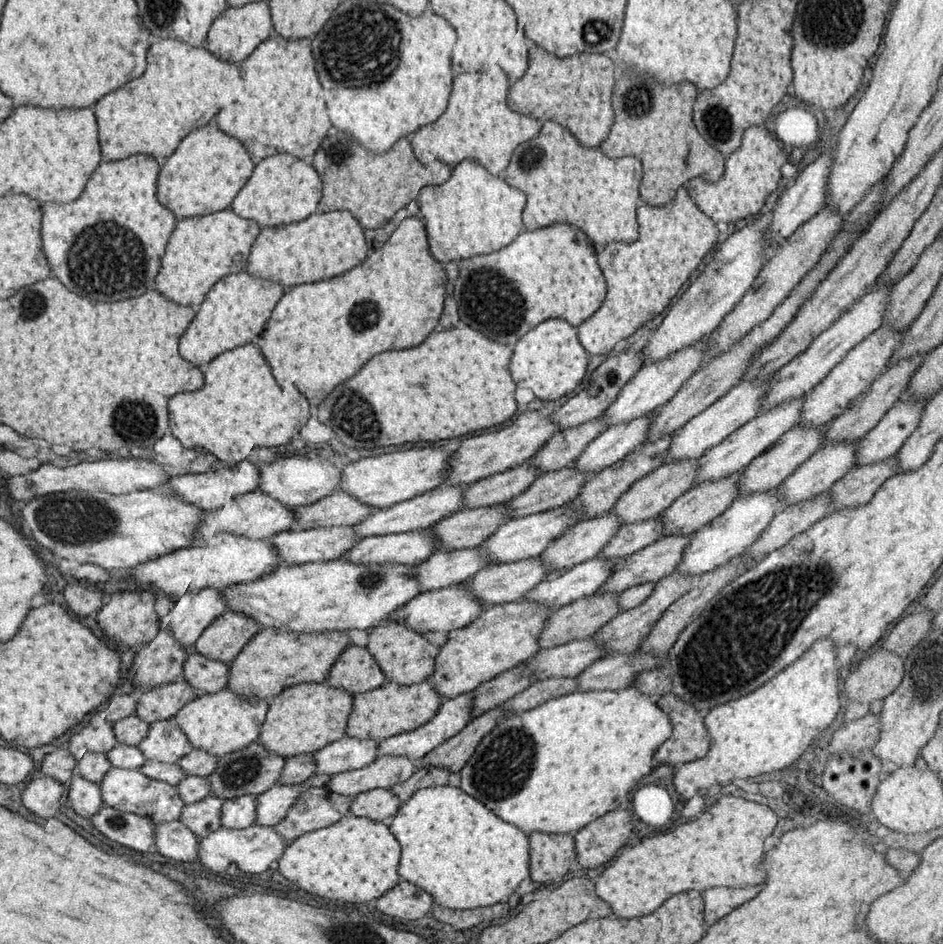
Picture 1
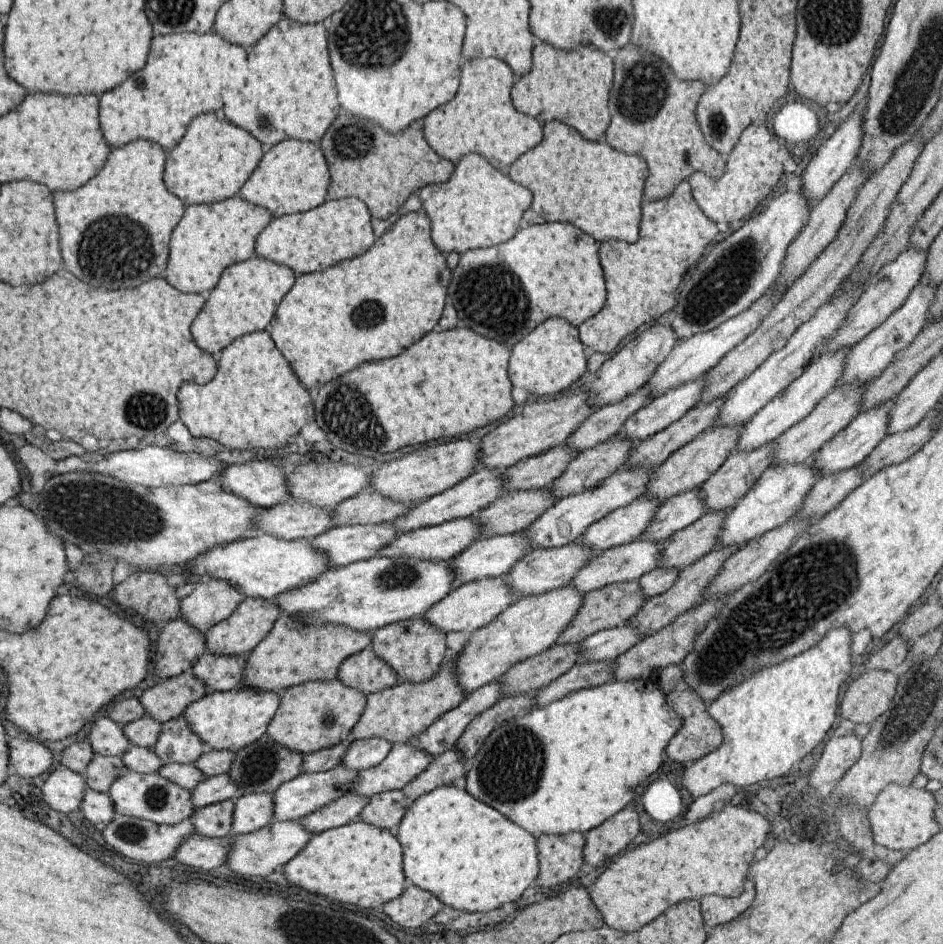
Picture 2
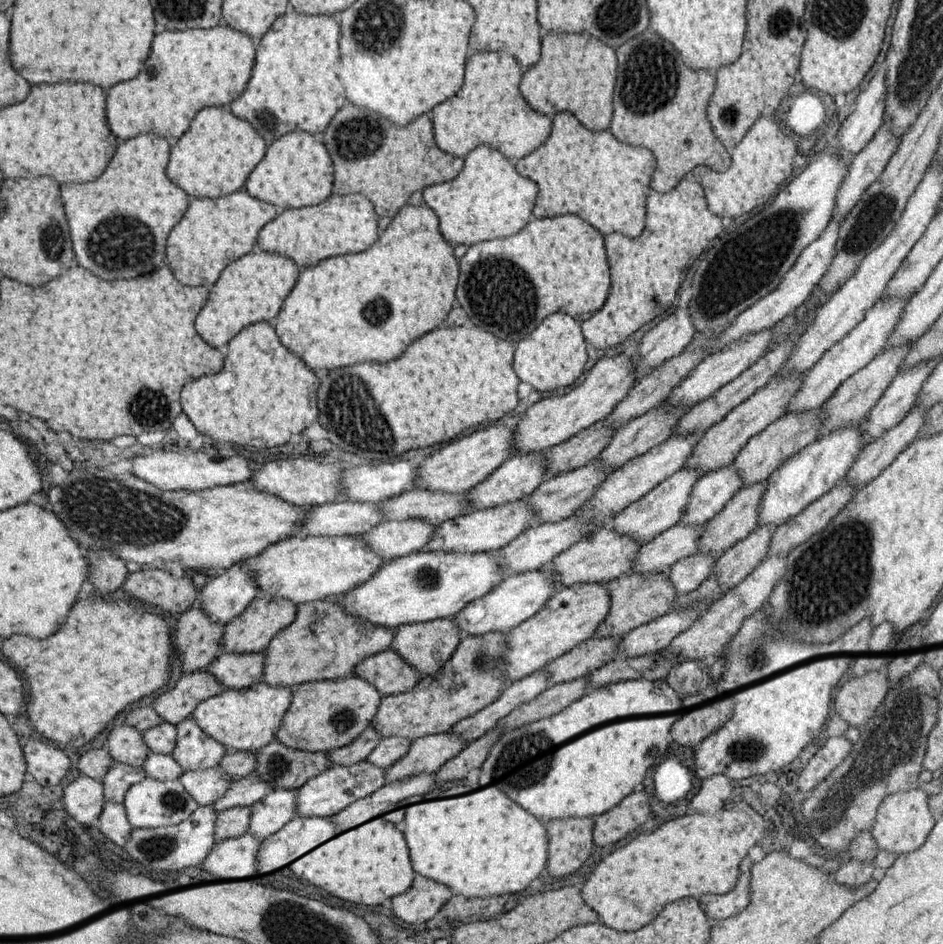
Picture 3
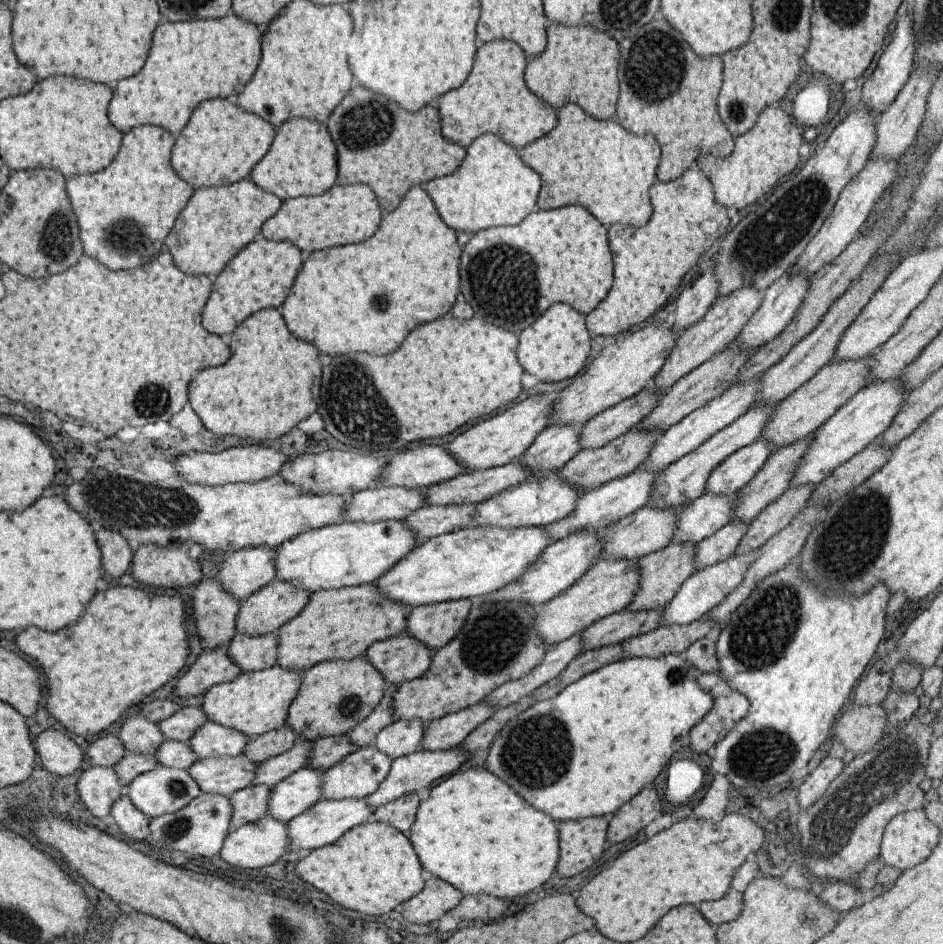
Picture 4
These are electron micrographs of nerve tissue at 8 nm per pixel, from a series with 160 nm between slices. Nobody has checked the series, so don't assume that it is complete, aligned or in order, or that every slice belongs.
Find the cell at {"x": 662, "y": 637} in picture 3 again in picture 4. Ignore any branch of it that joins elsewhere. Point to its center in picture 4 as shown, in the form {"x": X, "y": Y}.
{"x": 708, "y": 587}

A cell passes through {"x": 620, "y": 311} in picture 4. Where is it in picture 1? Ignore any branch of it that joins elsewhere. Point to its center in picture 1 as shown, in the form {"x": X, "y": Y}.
{"x": 640, "y": 279}

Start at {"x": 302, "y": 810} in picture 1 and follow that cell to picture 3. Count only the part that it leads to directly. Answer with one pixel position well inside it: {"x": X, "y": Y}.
{"x": 358, "y": 815}

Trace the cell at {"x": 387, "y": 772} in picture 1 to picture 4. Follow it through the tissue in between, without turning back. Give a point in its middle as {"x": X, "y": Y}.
{"x": 449, "y": 733}

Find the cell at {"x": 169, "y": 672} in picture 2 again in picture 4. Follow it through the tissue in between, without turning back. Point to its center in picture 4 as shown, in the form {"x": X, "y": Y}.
{"x": 215, "y": 615}

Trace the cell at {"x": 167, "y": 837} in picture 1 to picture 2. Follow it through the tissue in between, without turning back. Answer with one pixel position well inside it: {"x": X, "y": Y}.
{"x": 205, "y": 854}

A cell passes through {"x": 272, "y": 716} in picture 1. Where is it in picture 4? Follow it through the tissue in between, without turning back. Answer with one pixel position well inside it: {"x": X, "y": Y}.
{"x": 334, "y": 696}

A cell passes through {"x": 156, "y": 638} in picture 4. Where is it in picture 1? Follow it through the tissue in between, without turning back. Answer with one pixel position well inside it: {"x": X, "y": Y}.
{"x": 56, "y": 671}

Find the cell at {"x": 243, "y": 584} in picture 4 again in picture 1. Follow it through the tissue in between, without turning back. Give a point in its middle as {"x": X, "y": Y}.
{"x": 186, "y": 619}

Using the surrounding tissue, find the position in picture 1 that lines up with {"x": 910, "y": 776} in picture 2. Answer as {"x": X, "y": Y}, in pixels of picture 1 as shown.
{"x": 913, "y": 770}

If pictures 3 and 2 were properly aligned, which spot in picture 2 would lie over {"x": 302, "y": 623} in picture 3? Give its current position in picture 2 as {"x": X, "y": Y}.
{"x": 300, "y": 615}

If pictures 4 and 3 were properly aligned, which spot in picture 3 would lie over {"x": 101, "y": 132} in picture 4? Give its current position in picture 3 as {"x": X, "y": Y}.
{"x": 101, "y": 133}

